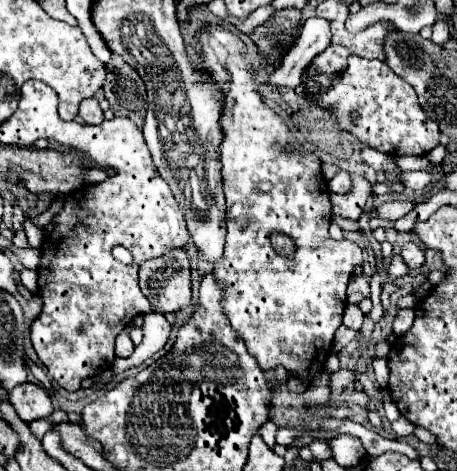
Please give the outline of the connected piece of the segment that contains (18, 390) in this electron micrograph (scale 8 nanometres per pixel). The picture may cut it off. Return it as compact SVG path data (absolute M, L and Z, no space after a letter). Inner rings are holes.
M30 382L12 388L12 392L8 392L8 400L14 406L16 414L22 420L26 420L28 424L32 420L44 418L44 416L54 412L50 396L46 394L46 390L36 386L36 384L30 384Z

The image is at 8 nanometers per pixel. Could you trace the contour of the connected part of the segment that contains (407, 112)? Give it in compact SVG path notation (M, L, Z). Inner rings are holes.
M352 56L348 68L336 76L328 92L318 90L320 106L336 114L338 124L352 132L360 142L392 156L426 156L438 146L438 124L428 120L426 112L420 108L414 88L408 86L386 62L366 60ZM356 114L356 120L354 120Z

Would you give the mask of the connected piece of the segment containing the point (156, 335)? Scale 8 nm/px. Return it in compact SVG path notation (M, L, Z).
M148 312L142 316L144 318L144 324L142 324L142 330L144 330L144 340L142 344L136 346L134 354L126 360L122 358L116 358L114 364L112 364L112 370L116 374L128 370L128 368L134 368L138 364L142 364L144 360L148 360L152 354L156 354L158 350L164 348L164 344L168 342L170 338L170 322L166 320L164 314L160 312Z

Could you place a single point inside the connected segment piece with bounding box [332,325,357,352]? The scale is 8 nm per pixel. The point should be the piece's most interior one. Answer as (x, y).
(344, 335)

